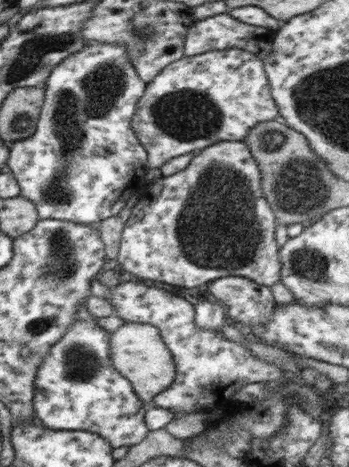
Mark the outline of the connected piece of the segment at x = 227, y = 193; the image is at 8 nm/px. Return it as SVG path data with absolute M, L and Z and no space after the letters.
M243 141L215 143L215 145L211 145L210 147L199 151L199 155L196 155L191 160L191 163L182 171L168 177L162 176L160 179L152 181L148 185L144 185L137 203L133 206L130 218L126 221L122 231L122 239L117 257L120 263L119 270L128 271L128 273L132 273L143 279L172 283L183 289L199 287L199 285L205 285L216 279L229 276L244 277L259 285L266 285L267 287L279 283L281 279L282 263L278 253L280 248L276 241L275 225L277 224L277 221L275 219L274 211L271 209L269 202L265 199L263 191L261 191L261 183L263 183L263 177L261 176L259 166L253 159L249 146Z

